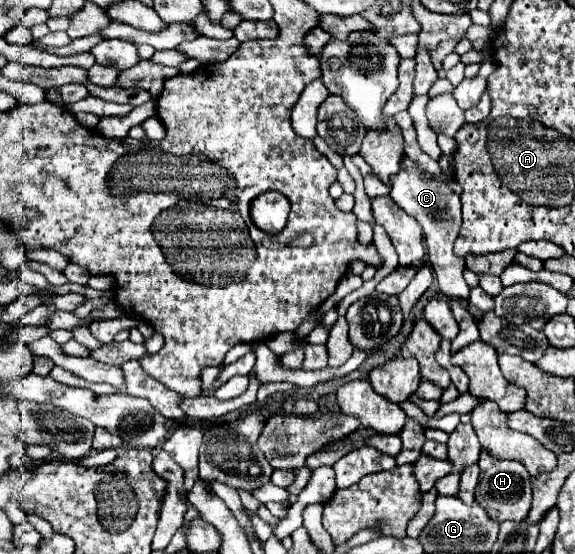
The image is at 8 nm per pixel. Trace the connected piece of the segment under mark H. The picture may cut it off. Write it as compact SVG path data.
M481 451L479 457L479 485L475 491L475 499L479 505L493 517L495 521L523 521L531 511L531 477L527 469L519 461L495 459L489 451Z

